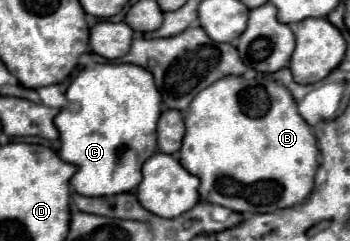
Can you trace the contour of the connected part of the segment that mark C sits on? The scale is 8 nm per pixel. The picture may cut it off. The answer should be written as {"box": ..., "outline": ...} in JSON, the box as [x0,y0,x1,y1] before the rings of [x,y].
{"box":[54,62,162,196],"outline":[[[104,62],[80,70],[68,86],[66,98],[70,102],[78,102],[80,112],[70,114],[68,110],[62,110],[54,118],[54,124],[62,142],[58,152],[60,158],[78,166],[78,172],[70,180],[72,190],[82,196],[110,196],[136,188],[142,182],[142,162],[156,152],[156,122],[162,112],[162,96],[154,86],[154,76],[148,70],[142,70],[142,66]]]}

